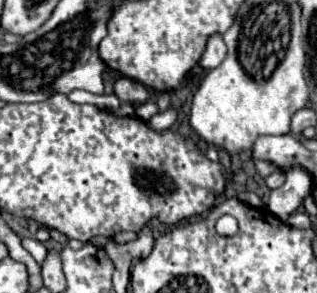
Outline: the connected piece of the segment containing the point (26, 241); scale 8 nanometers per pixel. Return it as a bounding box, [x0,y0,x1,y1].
[22,237,46,265]

